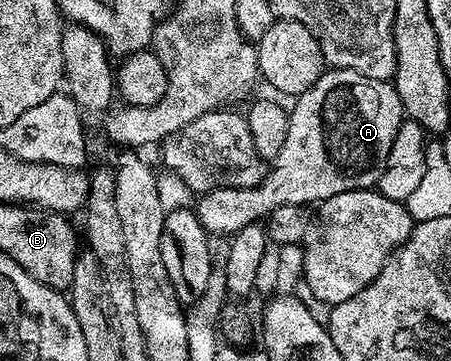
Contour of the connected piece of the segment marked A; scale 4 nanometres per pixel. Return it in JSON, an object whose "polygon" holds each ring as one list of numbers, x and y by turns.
{"polygon":[[328,68,317,79,317,83,309,87,309,91,294,98,292,105,295,106,289,109,289,131,285,135,285,143,281,143,281,151,277,151,270,162,262,183,244,189,211,189,198,198,199,202,194,202,194,211,207,234,234,235,246,225,270,218,272,209,282,205,311,207,314,201,322,203,333,195,341,195,350,189,369,189,378,182,383,173,383,164,393,147,393,139,405,120,403,104,391,81,369,79,369,75,361,75,361,71,352,69]]}

